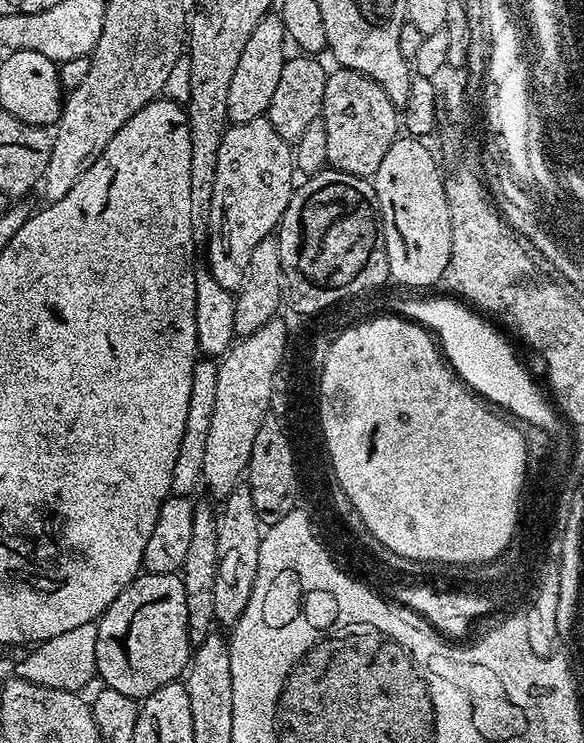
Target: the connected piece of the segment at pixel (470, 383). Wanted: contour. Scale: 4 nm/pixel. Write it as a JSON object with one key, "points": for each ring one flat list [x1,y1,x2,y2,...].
{"points":[[422,298,417,303,400,303,398,307,403,309,404,318,434,333,445,361,473,393,479,394,497,409,505,408,505,410,500,409,505,413,513,412,517,416,515,417,517,421,525,420,526,423,533,424,541,433,544,433,547,428,552,428,552,424,559,422,560,416,552,420,552,415,557,412,557,409,551,403,548,405,544,401,543,394,536,389,535,382,528,377,528,372,520,365,519,358,512,353,511,346,487,324,488,320,459,299,446,299,450,300]]}

